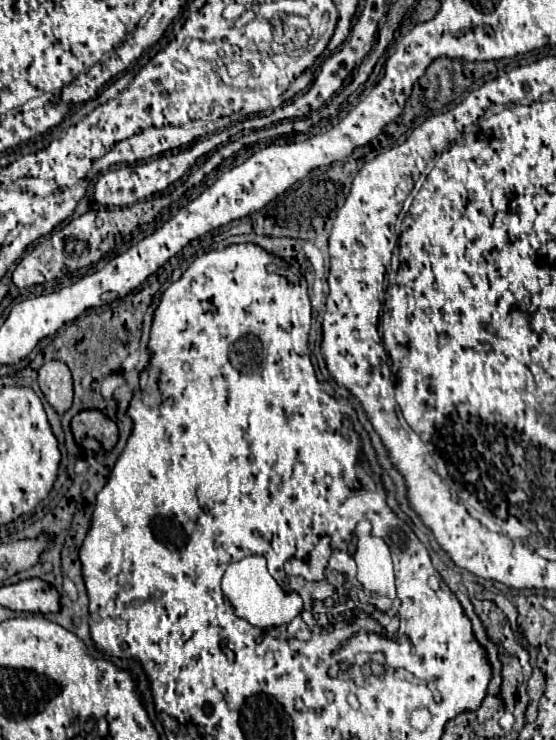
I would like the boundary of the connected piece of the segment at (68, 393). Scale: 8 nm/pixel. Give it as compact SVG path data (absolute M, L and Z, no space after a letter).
M46 362L38 370L38 384L50 406L58 412L64 414L72 406L72 380L70 380L70 368L64 362Z

